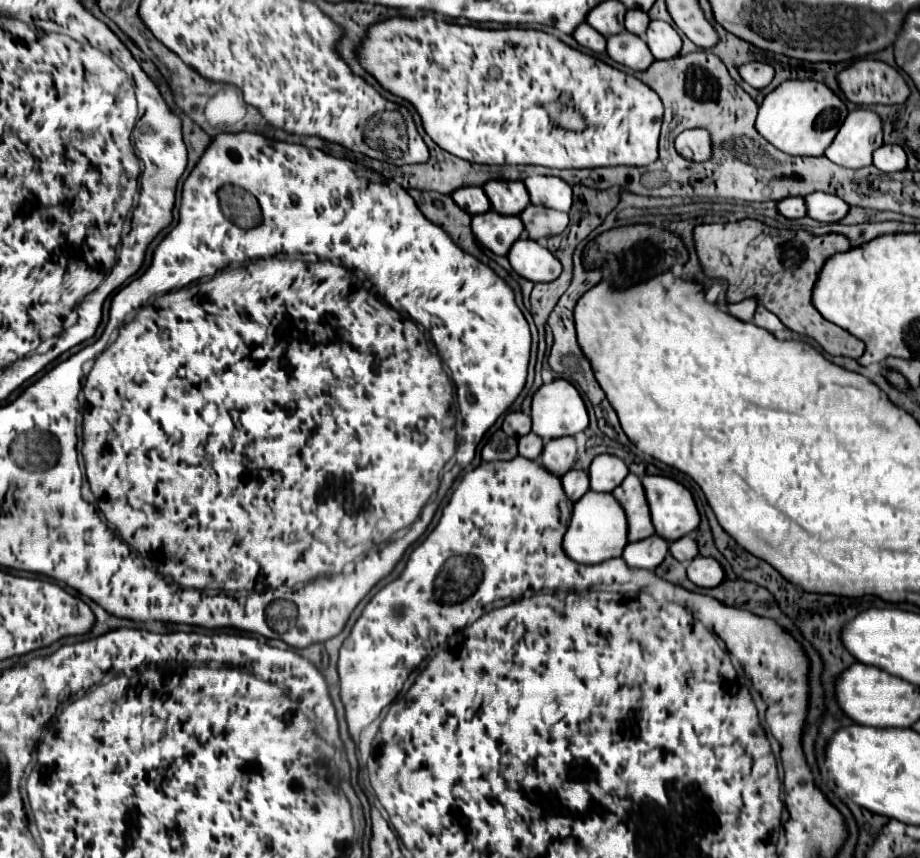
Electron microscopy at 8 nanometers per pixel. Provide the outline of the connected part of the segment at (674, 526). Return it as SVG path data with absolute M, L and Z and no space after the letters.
M642 477L648 505L652 511L652 523L656 533L666 541L678 541L692 533L700 525L700 513L692 499L692 493L668 477Z

